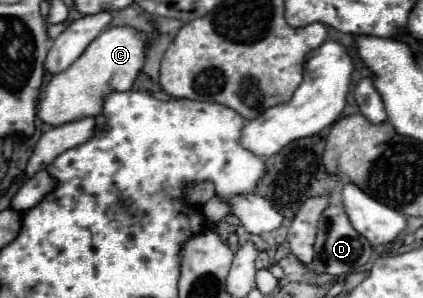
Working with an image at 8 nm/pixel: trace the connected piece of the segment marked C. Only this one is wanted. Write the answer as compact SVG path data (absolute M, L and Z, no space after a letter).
M121 25L105 29L67 71L57 73L47 81L37 111L41 121L59 127L83 117L99 115L103 97L107 93L129 91L133 87L133 81L145 63L145 45L147 35L143 31L137 31L135 27Z

